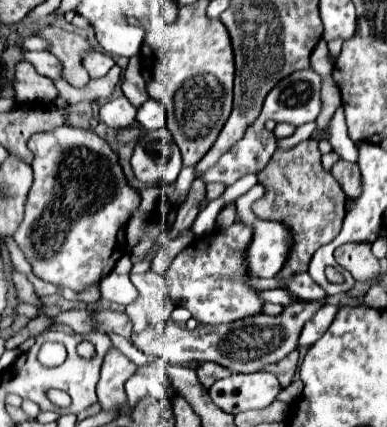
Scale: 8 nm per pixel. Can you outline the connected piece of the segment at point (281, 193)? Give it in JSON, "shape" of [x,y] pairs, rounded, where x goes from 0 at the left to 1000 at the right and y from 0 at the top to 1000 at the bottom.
{"shape":[[[814,326],[778,330],[762,349],[747,354],[716,347],[695,386],[664,415],[669,429],[680,424],[690,457],[674,471],[664,471],[664,480],[654,480],[654,499],[664,499],[664,508],[731,518],[757,541],[762,555],[752,597],[716,649],[742,649],[747,639],[793,635],[809,593],[829,574],[855,569],[876,550],[891,508],[897,457],[886,452],[871,419],[835,396],[829,358],[819,349]]]}

